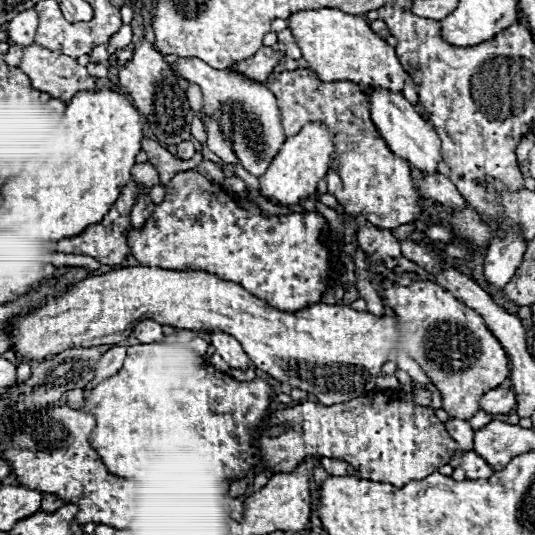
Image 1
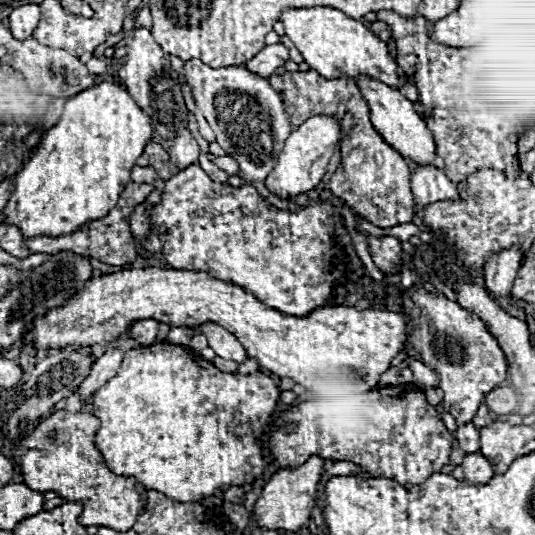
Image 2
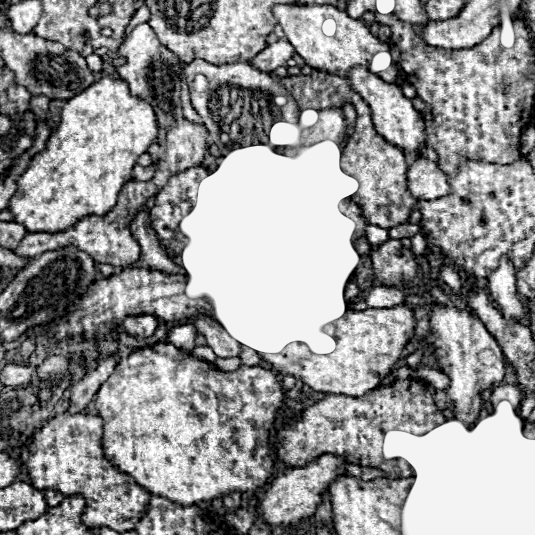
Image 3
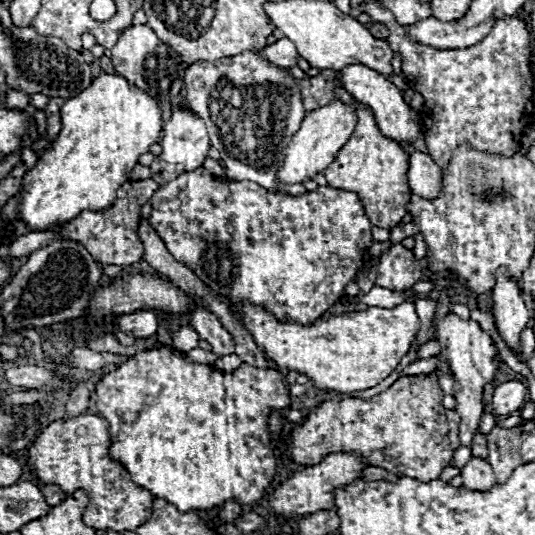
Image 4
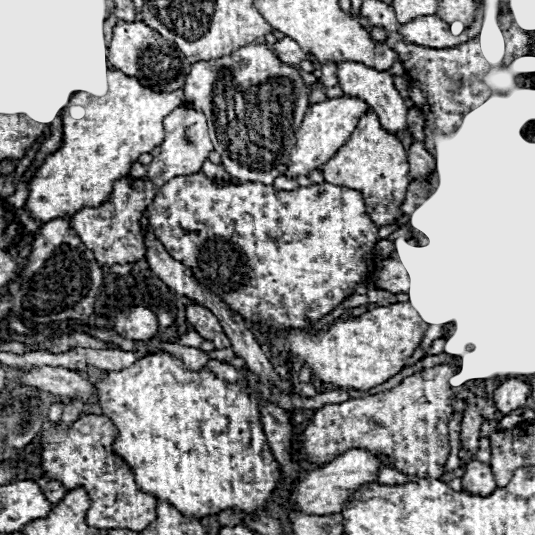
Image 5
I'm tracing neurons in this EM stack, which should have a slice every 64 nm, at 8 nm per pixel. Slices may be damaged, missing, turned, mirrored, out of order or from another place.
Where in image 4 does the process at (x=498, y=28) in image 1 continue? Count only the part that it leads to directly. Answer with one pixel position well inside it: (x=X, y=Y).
(x=502, y=0)

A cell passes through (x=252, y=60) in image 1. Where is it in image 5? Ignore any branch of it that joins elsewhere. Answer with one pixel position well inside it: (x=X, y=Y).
(x=289, y=53)

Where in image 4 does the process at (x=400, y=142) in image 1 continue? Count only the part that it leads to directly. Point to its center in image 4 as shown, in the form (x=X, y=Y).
(x=394, y=118)

